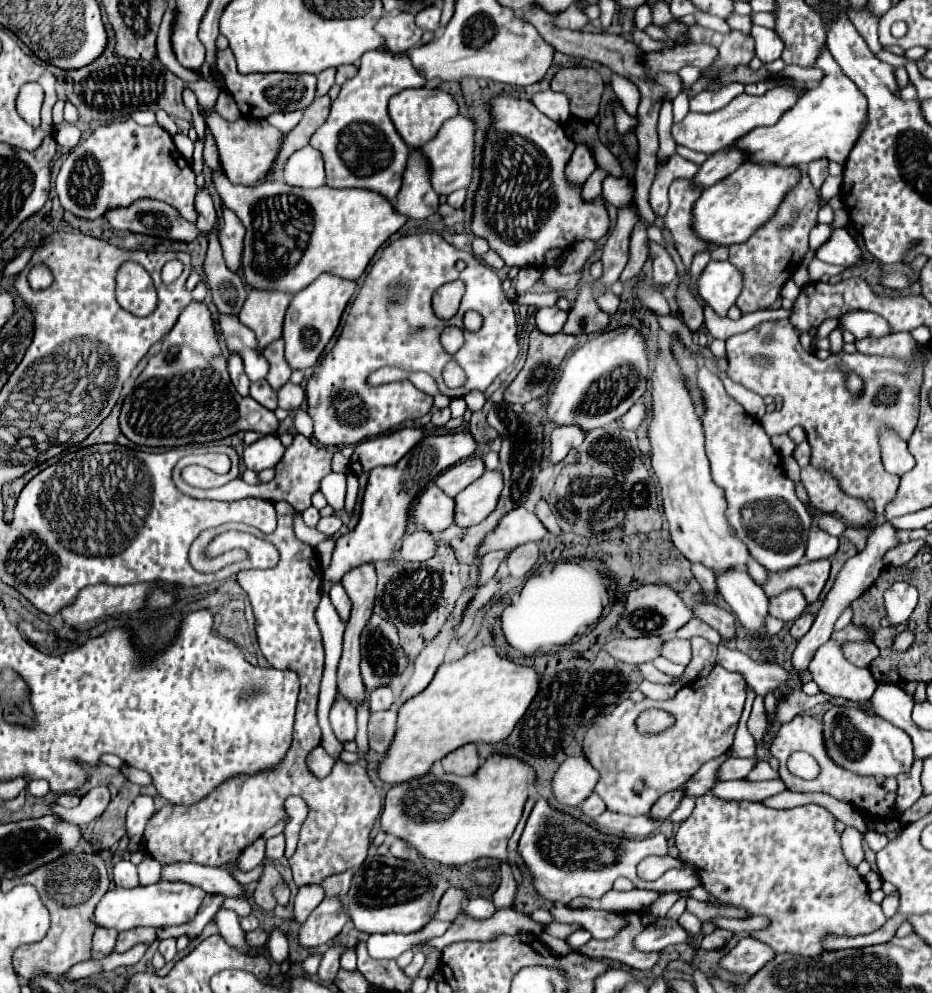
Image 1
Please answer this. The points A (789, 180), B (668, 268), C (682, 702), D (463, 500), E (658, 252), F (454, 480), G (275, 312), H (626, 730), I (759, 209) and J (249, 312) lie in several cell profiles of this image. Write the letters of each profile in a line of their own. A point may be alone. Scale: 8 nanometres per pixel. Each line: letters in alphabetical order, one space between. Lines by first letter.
A I
B E
C H
D
F
G J

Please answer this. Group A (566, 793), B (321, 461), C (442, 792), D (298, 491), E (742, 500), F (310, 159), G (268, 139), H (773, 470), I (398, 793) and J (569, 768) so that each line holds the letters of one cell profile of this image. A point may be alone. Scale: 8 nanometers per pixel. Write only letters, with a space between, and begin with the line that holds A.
A J
B D
C I
E H
F
G

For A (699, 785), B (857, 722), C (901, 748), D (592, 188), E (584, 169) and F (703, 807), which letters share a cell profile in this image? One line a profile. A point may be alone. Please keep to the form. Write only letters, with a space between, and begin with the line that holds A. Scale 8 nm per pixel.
A
B C
D
E
F

